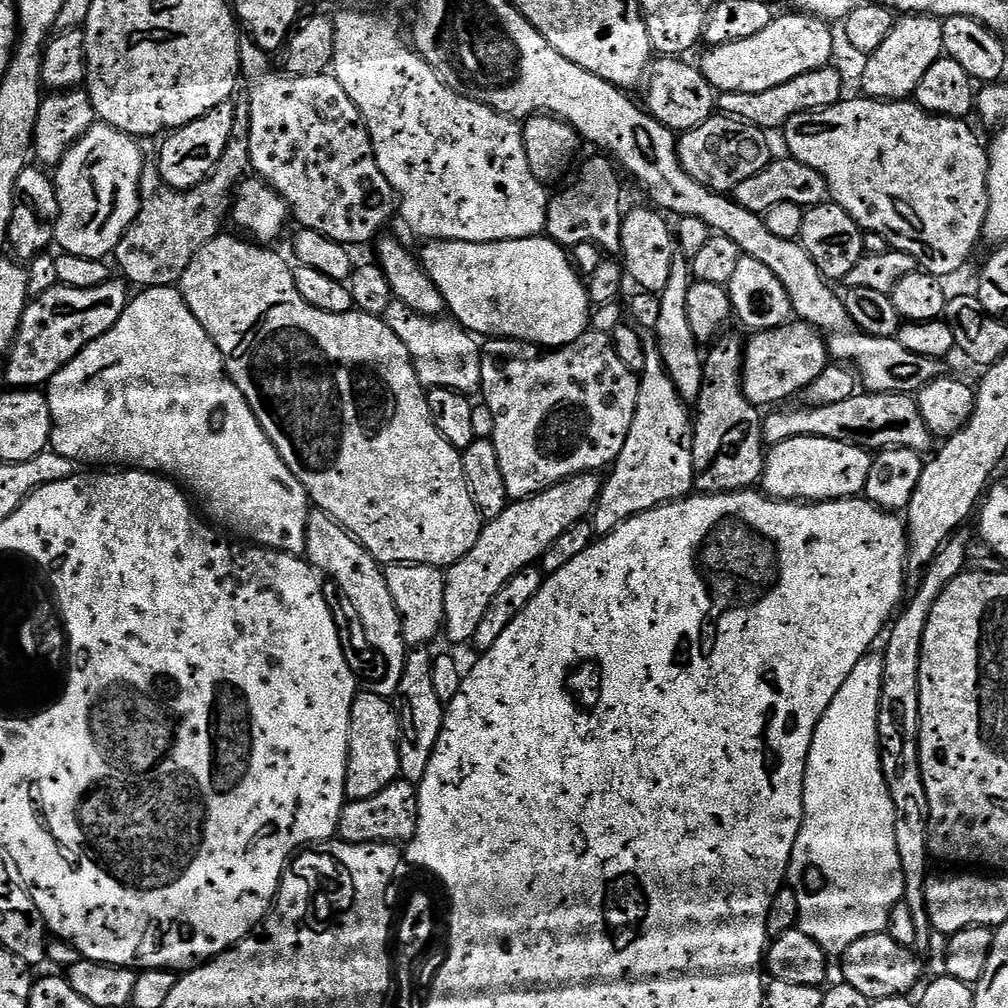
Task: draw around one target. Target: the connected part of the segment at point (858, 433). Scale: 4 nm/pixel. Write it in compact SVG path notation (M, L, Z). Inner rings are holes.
M865 391L863 394L846 398L846 402L834 402L834 406L803 407L796 408L793 412L769 411L772 413L769 416L767 413L762 420L765 441L769 445L774 445L786 442L790 438L817 436L834 438L838 442L869 450L909 448L921 454L927 453L927 448L931 449L934 444L934 437L922 418L919 406L908 394Z

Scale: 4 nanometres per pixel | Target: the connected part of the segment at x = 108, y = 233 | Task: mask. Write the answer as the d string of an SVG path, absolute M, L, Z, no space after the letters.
M97 122L82 134L82 138L78 138L78 142L74 142L74 146L70 146L68 153L55 165L54 183L58 198L55 243L61 244L67 255L104 260L115 253L122 234L126 234L140 209L140 177L145 175L146 167L144 156L136 144L139 143L122 130Z

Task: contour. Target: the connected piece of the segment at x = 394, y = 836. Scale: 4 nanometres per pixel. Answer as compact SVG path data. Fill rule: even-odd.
M398 778L370 798L348 800L336 827L336 836L346 844L407 845L408 841L414 838L418 826L419 801L417 785L410 783L409 780Z

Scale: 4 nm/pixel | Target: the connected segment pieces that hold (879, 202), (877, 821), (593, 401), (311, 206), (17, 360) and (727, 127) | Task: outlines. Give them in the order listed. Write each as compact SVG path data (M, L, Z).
M859 98L860 100L841 99L840 103L832 104L829 108L818 108L811 112L803 112L794 118L790 118L782 126L784 132L784 144L788 147L787 155L791 159L802 162L816 170L822 176L828 187L829 197L842 210L846 210L865 232L882 234L886 238L889 249L910 254L910 258L916 260L917 265L923 271L932 276L949 278L972 256L976 243L981 243L984 230L984 219L988 209L988 153L985 145L980 145L978 137L972 133L972 128L964 120L955 120L949 116L935 116L933 112L924 112L911 99L907 100L874 100L871 98Z
M869 654L863 656L850 670L846 682L842 682L842 687L838 689L838 694L834 694L834 702L826 706L826 714L818 722L814 730L814 738L810 742L810 754L806 758L806 770L804 771L804 817L802 826L798 830L798 838L794 842L794 850L790 854L788 863L788 874L786 877L787 887L794 890L798 898L798 910L800 918L798 927L805 932L822 950L827 952L829 957L843 957L844 951L858 938L873 936L879 932L884 932L888 926L888 919L895 904L901 903L904 898L904 875L902 874L902 862L898 862L898 842L894 842L894 802L890 798L890 790L886 786L886 778L882 774L882 762L880 761L880 735L878 734L878 706L882 698L882 672L884 666L883 655Z
M589 330L574 342L555 350L541 350L522 340L492 338L483 345L480 365L482 366L482 378L480 379L482 400L494 414L494 434L491 441L494 450L498 450L498 466L502 466L502 479L506 482L506 490L513 501L536 496L539 492L553 488L554 485L561 484L563 480L568 480L571 476L578 476L582 472L599 473L601 471L599 468L607 469L615 464L618 454L622 454L622 446L626 446L626 434L630 434L630 426L634 422L634 410L638 406L640 377L637 373L630 371L626 364L618 358L612 346L611 335L607 331Z
M244 34L241 35L239 40L239 66L240 66L240 72L241 75L247 80L248 78L248 88L250 90L250 94L248 97L246 97L246 103L248 105L248 116L250 118L250 164L249 167L251 168L251 171L261 180L263 180L265 183L268 183L271 185L272 189L276 191L283 199L287 207L289 208L289 213L291 214L291 217L294 220L297 220L297 225L300 225L303 228L308 228L314 230L316 233L322 234L324 237L330 238L332 241L338 241L338 243L343 244L345 246L353 246L352 244L362 244L369 240L373 241L382 227L384 227L390 220L392 214L395 215L396 212L396 199L395 199L395 192L393 188L390 186L390 182L386 180L386 176L382 174L381 168L377 164L376 156L373 153L373 146L372 146L372 140L369 137L368 128L364 124L364 120L361 118L360 112L357 110L357 107L354 106L354 104L351 102L349 95L346 94L346 92L342 89L341 83L338 82L338 80L333 76L331 73L320 73L318 75L310 75L310 76L294 76L291 74L276 74L272 72L272 66L270 64L271 57L264 51L261 50L259 46L252 40L251 36Z
M110 278L93 288L57 286L29 299L16 338L6 353L4 380L8 384L5 385L12 390L36 390L47 385L62 366L70 363L90 342L102 338L122 318L130 299L127 290L119 279Z
M714 114L702 126L691 128L676 141L682 170L712 192L735 193L736 187L746 178L754 178L758 170L770 163L765 133L752 124L743 124L732 116Z

